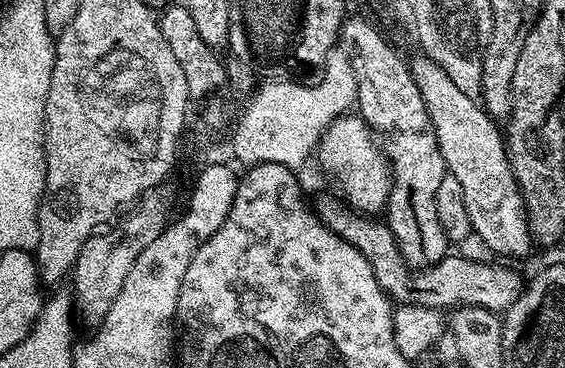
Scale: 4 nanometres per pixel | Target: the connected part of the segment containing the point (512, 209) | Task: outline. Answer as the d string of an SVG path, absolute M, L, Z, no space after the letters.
M418 55L414 61L408 62L409 73L423 97L427 107L427 115L431 119L431 127L435 127L435 139L439 143L439 151L445 160L448 173L455 175L463 187L463 201L467 203L467 215L471 219L473 232L487 243L494 255L501 257L517 257L531 242L529 232L529 217L525 214L525 200L517 187L517 180L509 162L509 153L505 150L503 129L494 118L485 112L484 108L470 94L459 91L455 83L451 83L451 75L439 67L429 57Z

